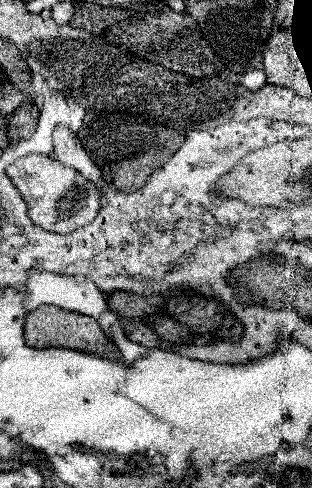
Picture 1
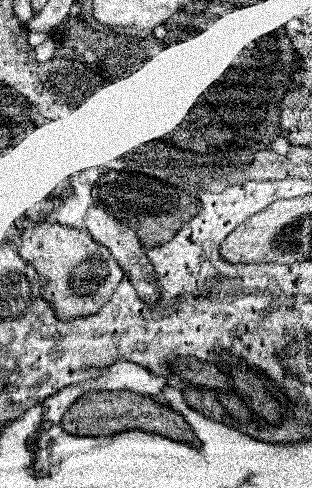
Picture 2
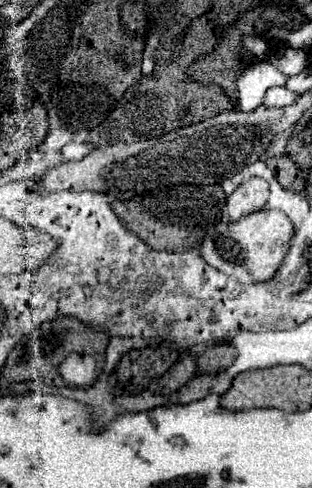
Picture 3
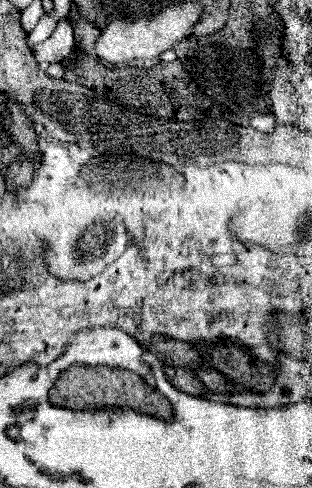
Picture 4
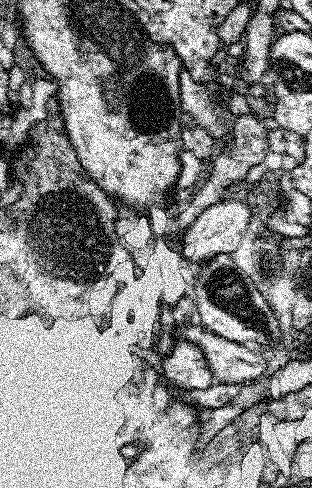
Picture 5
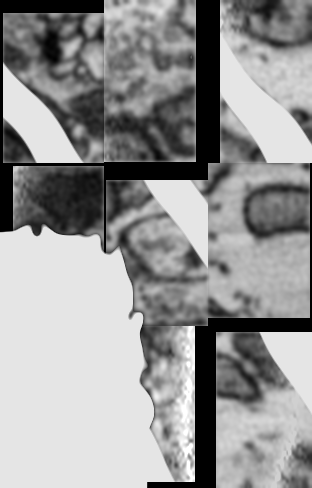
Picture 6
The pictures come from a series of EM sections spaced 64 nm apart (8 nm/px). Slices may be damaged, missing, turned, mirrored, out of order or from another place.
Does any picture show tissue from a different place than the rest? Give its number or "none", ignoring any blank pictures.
5

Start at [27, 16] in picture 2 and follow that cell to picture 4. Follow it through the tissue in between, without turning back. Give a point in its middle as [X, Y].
[30, 17]

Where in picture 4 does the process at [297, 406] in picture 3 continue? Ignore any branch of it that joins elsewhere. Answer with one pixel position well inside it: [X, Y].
[81, 388]

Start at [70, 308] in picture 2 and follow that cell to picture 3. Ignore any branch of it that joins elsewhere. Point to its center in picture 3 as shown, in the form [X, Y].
[250, 251]

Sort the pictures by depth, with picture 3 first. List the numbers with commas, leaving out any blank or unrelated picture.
3, 6, 1, 4, 2

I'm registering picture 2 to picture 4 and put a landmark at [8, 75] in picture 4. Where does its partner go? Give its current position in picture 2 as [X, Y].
[1, 51]

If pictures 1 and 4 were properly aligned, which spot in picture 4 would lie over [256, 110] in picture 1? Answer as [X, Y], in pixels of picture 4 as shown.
[264, 150]

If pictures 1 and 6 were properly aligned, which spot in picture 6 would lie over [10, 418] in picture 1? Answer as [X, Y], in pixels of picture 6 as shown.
[253, 306]

